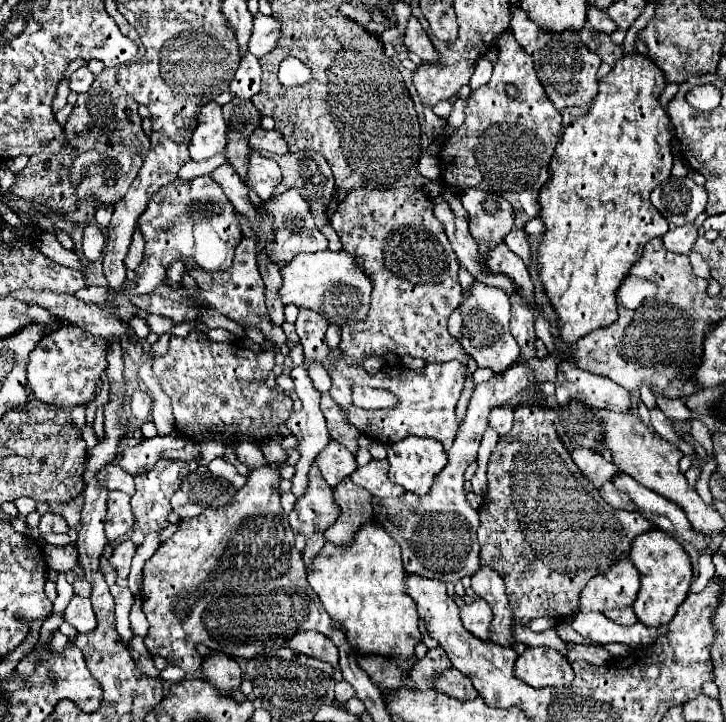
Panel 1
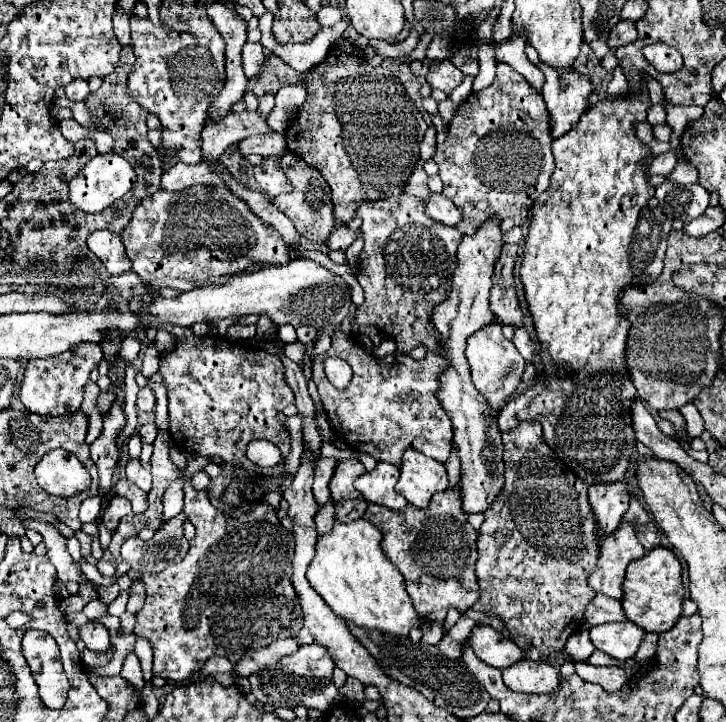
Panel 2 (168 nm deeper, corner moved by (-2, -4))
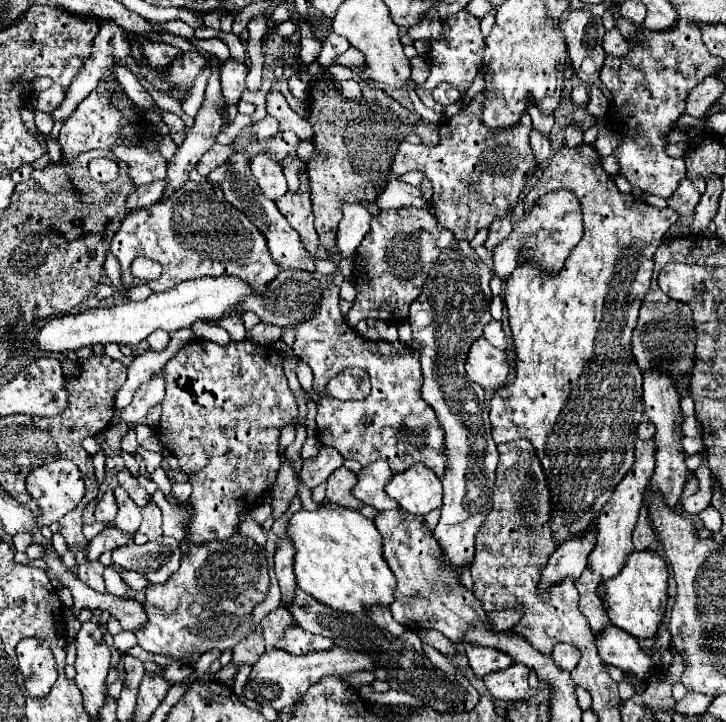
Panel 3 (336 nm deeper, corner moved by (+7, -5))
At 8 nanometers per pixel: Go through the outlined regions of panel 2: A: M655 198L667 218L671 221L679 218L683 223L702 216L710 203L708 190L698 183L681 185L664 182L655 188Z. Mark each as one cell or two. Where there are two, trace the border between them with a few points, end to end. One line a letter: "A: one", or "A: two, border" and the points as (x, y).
A: one

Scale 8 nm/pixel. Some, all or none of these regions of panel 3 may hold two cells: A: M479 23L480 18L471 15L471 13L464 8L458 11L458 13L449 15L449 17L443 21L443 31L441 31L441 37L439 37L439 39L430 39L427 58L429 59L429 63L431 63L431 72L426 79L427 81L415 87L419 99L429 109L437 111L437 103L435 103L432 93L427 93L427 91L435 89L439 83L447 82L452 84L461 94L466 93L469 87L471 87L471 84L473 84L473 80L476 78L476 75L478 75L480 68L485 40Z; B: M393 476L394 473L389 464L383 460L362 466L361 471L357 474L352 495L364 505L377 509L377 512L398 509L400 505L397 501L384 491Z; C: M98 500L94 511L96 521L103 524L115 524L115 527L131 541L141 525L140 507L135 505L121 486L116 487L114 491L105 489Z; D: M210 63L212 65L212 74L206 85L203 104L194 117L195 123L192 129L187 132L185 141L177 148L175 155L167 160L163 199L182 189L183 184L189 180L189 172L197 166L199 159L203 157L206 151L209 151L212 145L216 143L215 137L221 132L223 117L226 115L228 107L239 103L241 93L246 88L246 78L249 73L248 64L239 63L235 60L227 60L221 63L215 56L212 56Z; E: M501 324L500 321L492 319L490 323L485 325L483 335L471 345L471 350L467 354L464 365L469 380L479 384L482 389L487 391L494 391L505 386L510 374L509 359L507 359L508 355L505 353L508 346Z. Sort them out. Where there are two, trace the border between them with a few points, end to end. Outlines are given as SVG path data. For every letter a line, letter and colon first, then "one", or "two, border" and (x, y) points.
A: one
B: one
C: two, border (113, 491), (117, 506), (113, 520), (114, 523)
D: two, border (221, 63), (219, 65), (218, 80), (220, 93), (227, 107)
E: two, border (481, 336), (493, 345), (504, 352)

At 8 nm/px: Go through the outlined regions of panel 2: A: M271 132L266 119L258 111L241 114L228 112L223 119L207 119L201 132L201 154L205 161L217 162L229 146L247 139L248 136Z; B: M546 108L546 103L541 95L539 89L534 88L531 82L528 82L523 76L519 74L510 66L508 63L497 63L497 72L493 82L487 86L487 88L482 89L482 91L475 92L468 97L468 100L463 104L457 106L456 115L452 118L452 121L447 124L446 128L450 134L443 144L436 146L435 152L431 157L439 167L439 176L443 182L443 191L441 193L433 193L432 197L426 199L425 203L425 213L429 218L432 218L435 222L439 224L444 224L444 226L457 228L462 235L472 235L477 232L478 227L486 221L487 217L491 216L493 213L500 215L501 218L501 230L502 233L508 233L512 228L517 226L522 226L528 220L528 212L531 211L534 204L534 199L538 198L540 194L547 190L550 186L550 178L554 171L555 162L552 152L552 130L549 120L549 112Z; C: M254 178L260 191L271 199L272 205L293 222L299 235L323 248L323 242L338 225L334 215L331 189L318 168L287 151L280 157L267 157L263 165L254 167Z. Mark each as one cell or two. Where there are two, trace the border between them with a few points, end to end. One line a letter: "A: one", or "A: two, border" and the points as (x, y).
A: one
B: two, border (441, 194), (447, 196), (462, 214), (457, 227)
C: two, border (278, 158), (276, 163), (292, 188), (290, 191), (280, 193), (271, 199)

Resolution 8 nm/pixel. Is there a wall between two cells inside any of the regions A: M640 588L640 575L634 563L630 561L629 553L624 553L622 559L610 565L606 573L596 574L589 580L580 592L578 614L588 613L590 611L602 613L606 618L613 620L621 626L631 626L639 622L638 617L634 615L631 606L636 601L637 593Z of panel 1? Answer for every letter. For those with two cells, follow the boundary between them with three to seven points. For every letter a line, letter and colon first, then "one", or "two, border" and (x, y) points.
A: two, border (630, 607), (606, 608), (601, 612)

